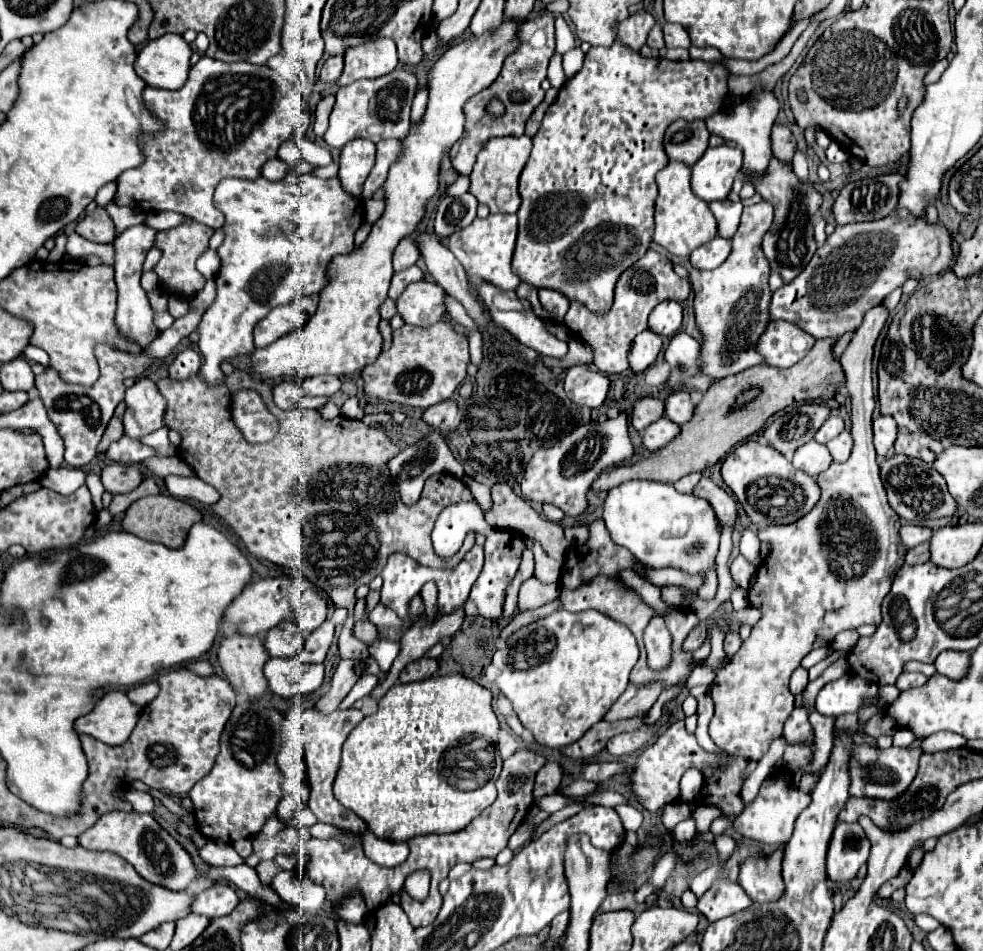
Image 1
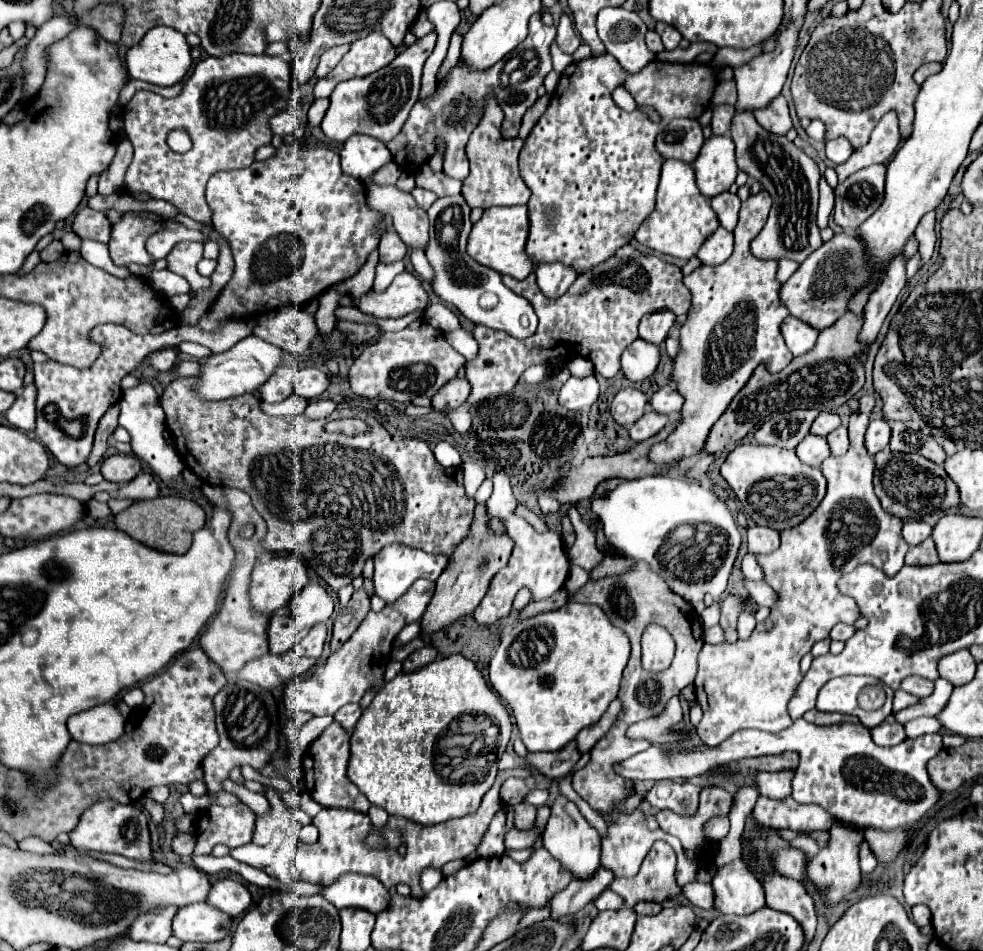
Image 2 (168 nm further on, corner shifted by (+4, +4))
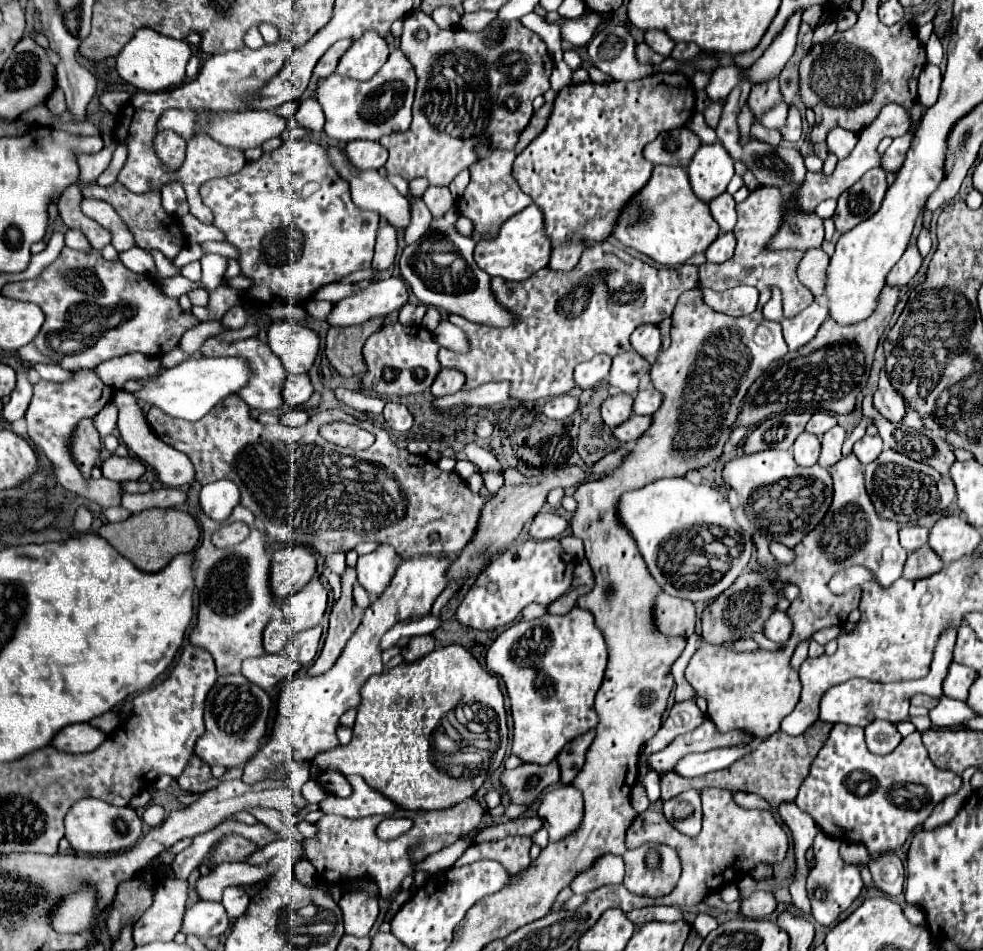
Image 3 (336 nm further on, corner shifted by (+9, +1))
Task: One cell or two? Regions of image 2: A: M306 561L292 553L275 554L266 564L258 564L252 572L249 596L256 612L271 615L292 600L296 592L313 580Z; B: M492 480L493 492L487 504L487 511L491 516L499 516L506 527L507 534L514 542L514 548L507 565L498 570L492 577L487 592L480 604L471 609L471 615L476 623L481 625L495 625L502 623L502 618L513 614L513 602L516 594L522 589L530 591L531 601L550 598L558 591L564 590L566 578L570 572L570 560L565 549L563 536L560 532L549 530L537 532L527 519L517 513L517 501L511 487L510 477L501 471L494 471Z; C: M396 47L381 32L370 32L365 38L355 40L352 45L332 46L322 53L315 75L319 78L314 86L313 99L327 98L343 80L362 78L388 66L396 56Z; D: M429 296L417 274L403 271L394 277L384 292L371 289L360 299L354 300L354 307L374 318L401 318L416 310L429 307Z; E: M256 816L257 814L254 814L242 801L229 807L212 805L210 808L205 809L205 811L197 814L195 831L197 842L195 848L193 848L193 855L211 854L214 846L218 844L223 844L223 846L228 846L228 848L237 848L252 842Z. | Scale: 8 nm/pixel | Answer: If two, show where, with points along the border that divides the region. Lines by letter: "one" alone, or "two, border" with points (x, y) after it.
A: one
B: one
C: two, border (349, 45), (346, 53), (335, 66), (319, 79)
D: one
E: one

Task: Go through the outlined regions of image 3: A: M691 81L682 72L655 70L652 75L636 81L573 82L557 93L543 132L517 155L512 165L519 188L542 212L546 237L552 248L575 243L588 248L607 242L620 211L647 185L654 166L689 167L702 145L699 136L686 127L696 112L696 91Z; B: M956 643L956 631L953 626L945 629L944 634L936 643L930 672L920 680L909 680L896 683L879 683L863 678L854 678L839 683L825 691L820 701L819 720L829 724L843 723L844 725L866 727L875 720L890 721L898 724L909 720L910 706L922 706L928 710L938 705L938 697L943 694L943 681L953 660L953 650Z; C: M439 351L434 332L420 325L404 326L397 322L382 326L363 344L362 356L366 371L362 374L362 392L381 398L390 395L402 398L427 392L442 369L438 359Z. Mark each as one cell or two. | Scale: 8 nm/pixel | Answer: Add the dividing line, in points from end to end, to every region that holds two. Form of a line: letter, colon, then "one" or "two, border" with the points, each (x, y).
A: two, border (685, 126), (676, 126), (663, 130), (642, 150), (643, 156), (654, 165)
B: two, border (937, 698), (928, 694), (916, 693), (910, 697), (910, 705)
C: one

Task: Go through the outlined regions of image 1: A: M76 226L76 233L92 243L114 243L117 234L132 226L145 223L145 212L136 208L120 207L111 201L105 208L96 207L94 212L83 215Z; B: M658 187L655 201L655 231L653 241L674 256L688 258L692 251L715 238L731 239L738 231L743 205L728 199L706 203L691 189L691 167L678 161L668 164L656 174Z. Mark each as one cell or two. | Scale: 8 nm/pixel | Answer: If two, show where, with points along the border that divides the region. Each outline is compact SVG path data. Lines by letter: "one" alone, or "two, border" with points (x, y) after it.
A: two, border (106, 209), (113, 222), (116, 235)
B: two, border (709, 203), (709, 209), (716, 221), (717, 235)

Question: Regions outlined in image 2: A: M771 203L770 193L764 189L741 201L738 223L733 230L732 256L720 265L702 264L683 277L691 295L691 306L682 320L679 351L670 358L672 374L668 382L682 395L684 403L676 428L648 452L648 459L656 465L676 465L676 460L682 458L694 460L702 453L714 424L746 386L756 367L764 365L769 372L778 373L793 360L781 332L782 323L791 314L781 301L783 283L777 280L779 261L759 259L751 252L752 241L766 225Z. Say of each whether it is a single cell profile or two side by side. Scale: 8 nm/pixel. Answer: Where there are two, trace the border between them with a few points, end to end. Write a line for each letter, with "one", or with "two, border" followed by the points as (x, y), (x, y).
A: one

